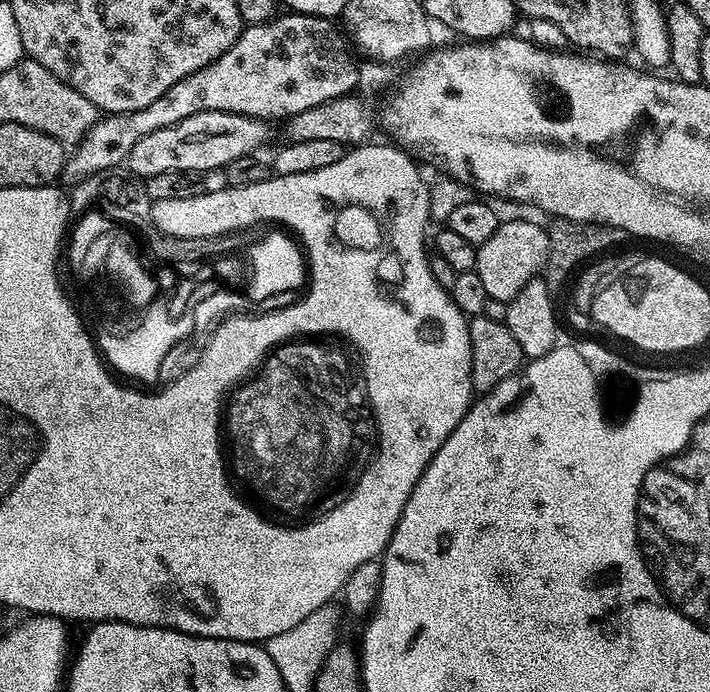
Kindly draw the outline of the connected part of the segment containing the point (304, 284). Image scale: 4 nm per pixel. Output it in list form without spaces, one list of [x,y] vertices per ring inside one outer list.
[[[277,219],[270,220],[270,224],[263,228],[256,236],[254,236],[254,248],[244,248],[238,250],[233,247],[230,254],[232,256],[224,256],[216,264],[216,272],[219,275],[219,279],[222,282],[236,282],[240,286],[240,292],[234,296],[238,298],[240,302],[244,302],[244,310],[254,310],[256,316],[264,318],[266,316],[266,302],[276,298],[278,294],[286,294],[286,292],[294,292],[296,294],[296,304],[304,303],[304,300],[308,298],[308,276],[302,276],[302,270],[308,268],[312,264],[312,250],[306,250],[306,248],[300,248],[296,244],[300,244],[304,240],[303,233],[300,233],[299,229],[290,226],[288,220]]]

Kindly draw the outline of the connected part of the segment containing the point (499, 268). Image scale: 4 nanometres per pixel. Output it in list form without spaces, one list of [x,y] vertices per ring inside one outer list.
[[[517,218],[514,221],[500,223],[498,230],[486,238],[486,242],[478,245],[476,250],[476,267],[474,271],[478,278],[482,278],[482,287],[486,290],[489,301],[500,303],[500,306],[507,305],[526,286],[526,282],[537,279],[544,271],[544,264],[548,261],[548,229],[542,223],[535,224],[532,218]]]

